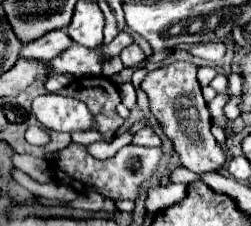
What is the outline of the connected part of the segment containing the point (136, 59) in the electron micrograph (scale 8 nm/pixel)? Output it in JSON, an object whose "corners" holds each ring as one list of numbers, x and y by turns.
{"corners":[[132,44,132,46,128,46,128,48,122,50,120,58,122,58,124,66,136,66,136,64,140,64,146,56,144,56,144,52,142,52,142,48,140,48,138,44]]}

